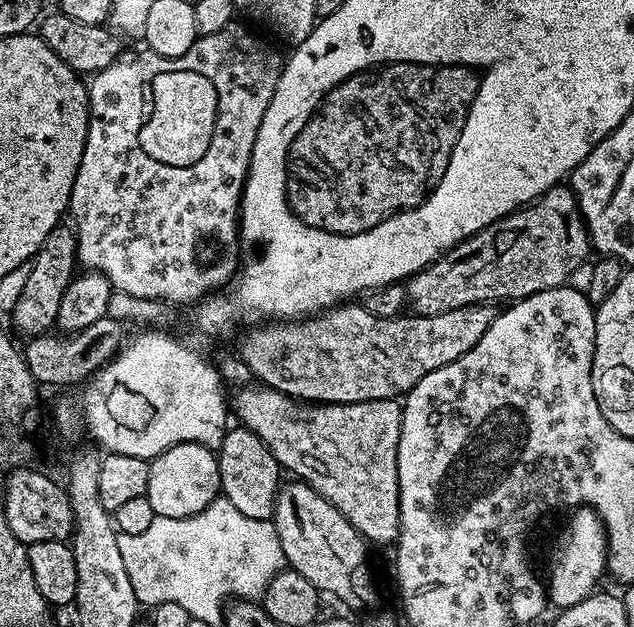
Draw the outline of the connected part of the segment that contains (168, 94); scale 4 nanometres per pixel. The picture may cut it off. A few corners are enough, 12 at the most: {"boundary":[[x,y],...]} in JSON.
{"boundary":[[192,68],[152,74],[136,146],[190,164],[212,146],[224,106]]}

